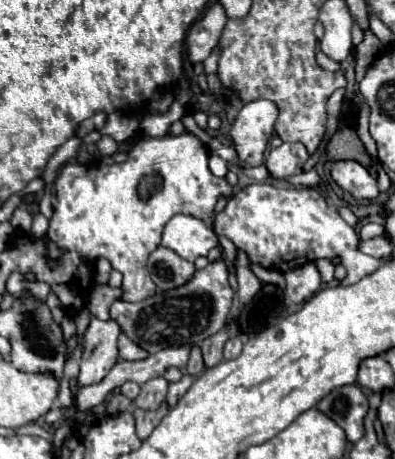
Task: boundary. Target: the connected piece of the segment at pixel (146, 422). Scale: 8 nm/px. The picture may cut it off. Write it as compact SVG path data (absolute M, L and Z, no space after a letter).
M163 401L159 409L155 411L145 411L145 409L135 409L133 417L135 417L135 425L137 425L137 437L139 439L147 439L151 435L151 431L157 427L157 423L167 415L169 407Z

